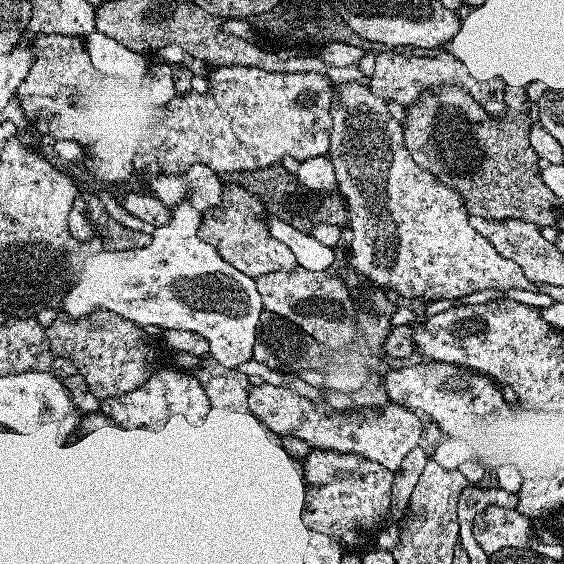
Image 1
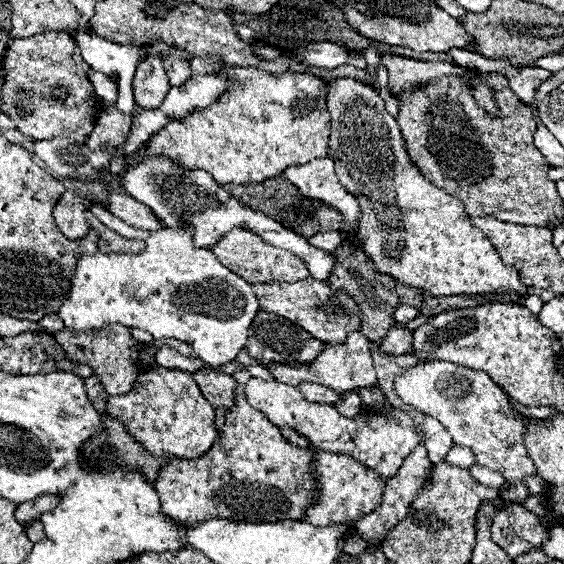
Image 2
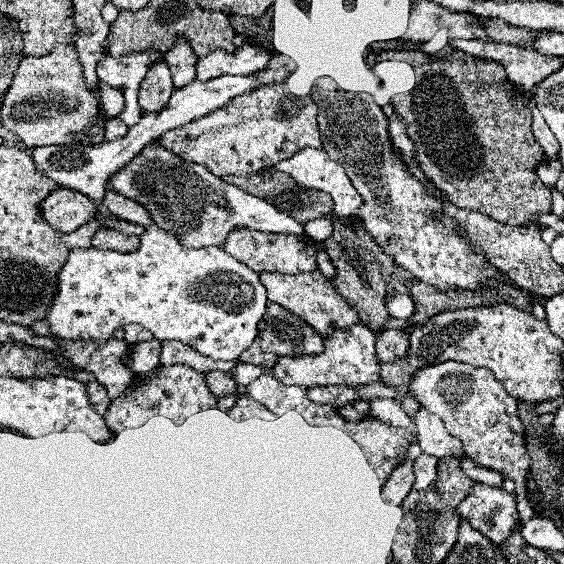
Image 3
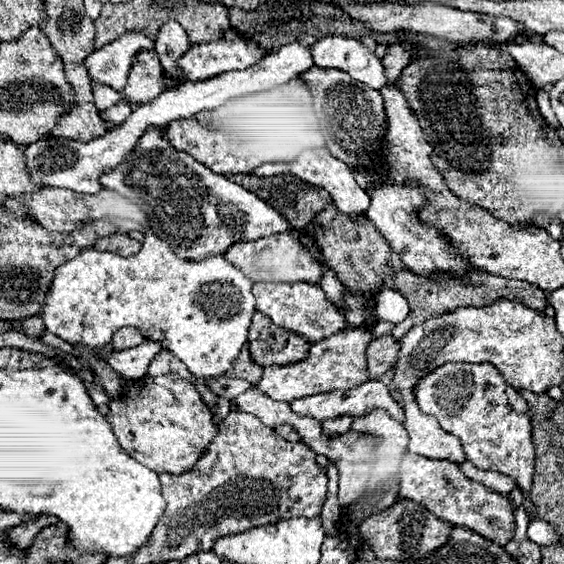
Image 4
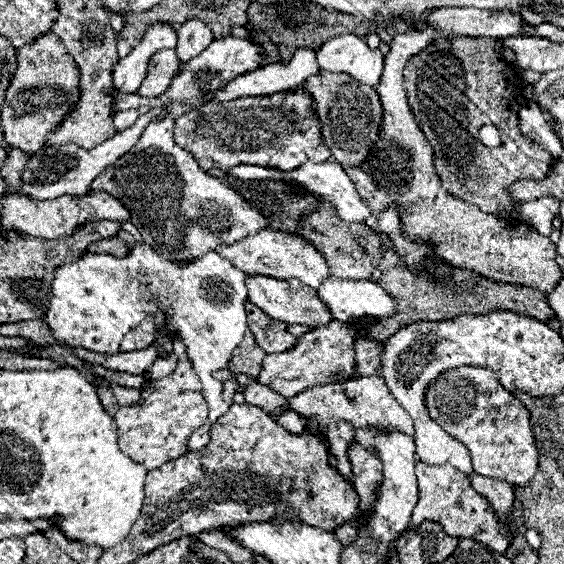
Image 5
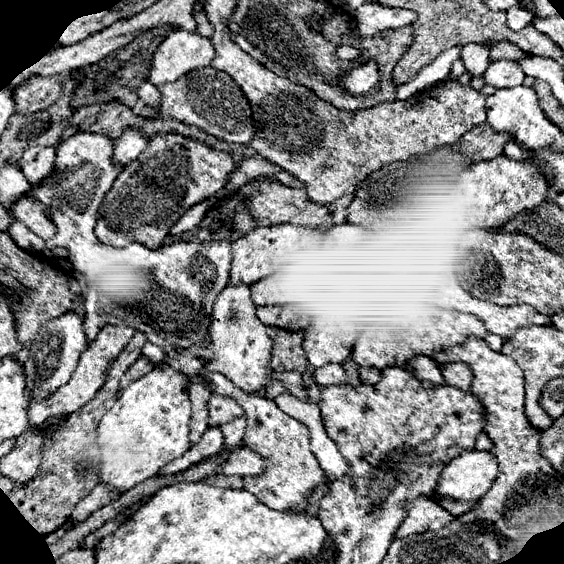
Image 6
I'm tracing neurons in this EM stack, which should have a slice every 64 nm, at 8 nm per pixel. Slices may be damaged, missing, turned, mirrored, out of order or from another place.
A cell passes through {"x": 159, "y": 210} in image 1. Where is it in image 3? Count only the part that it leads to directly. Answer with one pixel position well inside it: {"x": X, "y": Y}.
{"x": 127, "y": 210}

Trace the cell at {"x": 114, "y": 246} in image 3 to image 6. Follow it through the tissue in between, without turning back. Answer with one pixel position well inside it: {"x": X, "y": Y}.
{"x": 143, "y": 366}

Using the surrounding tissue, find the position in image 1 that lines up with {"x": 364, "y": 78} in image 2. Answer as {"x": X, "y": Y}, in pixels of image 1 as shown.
{"x": 364, "y": 77}

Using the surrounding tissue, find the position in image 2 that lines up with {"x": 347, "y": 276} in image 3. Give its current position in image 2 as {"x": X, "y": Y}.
{"x": 344, "y": 286}

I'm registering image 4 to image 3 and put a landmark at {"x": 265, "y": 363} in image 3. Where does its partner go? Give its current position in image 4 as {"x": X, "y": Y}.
{"x": 252, "y": 378}

